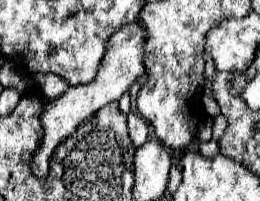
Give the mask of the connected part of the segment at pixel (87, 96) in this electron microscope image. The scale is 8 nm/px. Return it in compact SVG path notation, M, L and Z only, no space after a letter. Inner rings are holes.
M136 21L134 25L126 25L126 27L118 29L118 33L114 33L110 37L110 41L106 45L106 53L104 53L104 57L100 61L98 75L90 85L70 87L58 99L46 103L46 107L44 107L44 111L40 115L44 137L42 137L40 145L36 147L36 151L32 153L32 163L30 163L32 173L38 179L46 179L48 163L50 163L50 157L56 151L56 147L62 141L66 141L66 137L70 137L80 127L80 123L94 117L104 105L108 105L112 101L118 101L122 97L122 93L128 91L128 87L140 75L144 75L144 29L142 29L140 21Z

